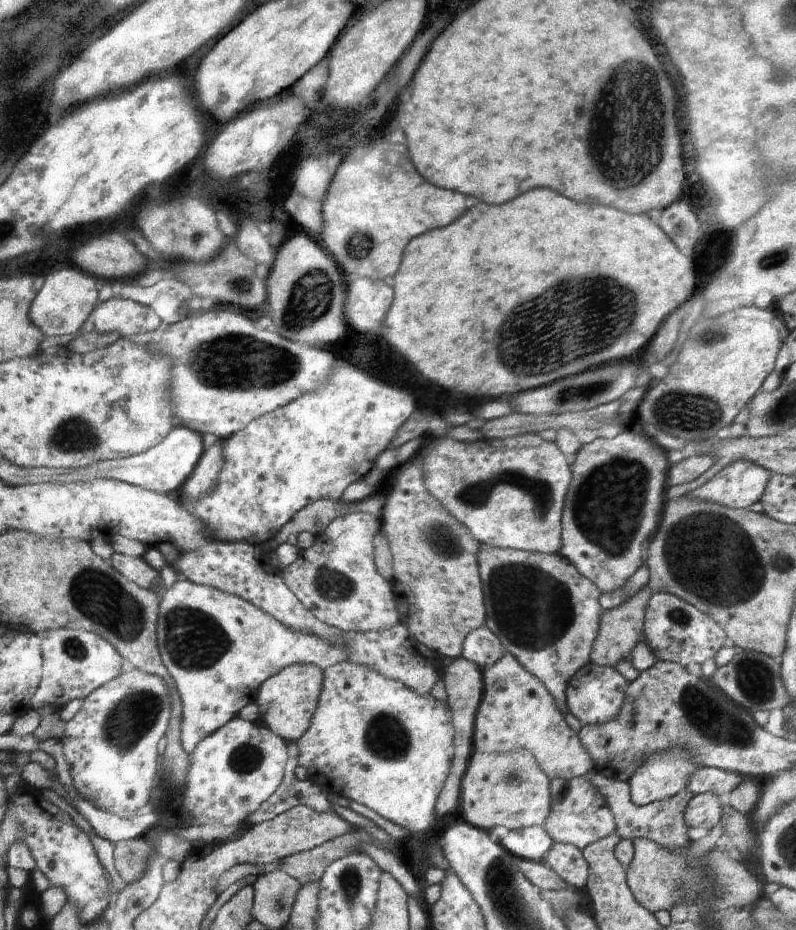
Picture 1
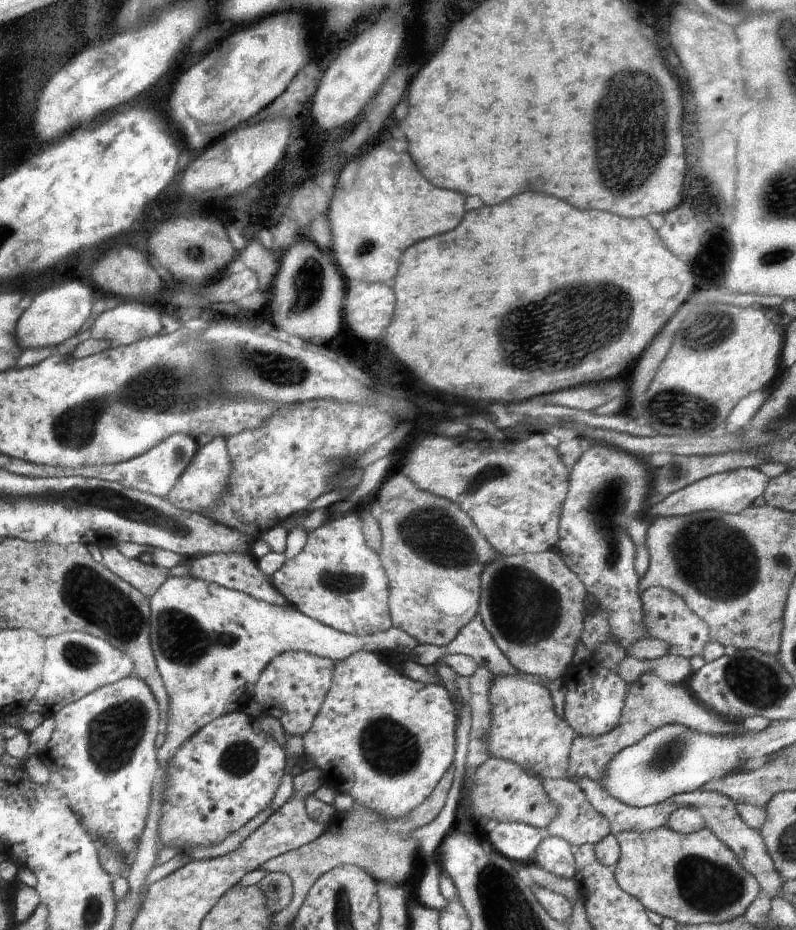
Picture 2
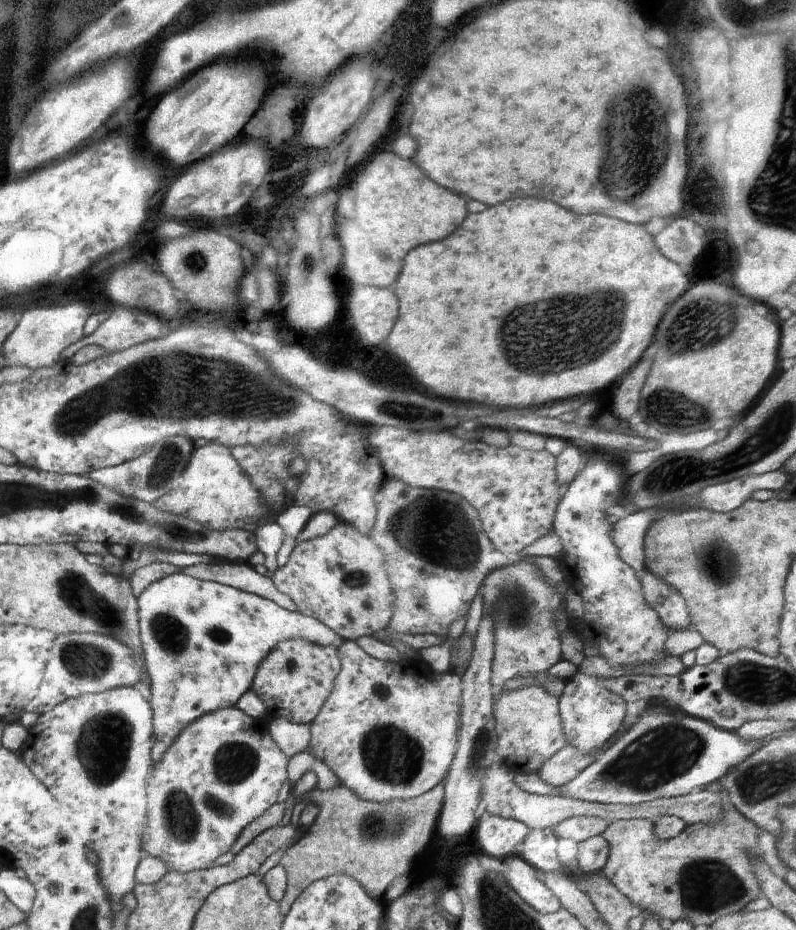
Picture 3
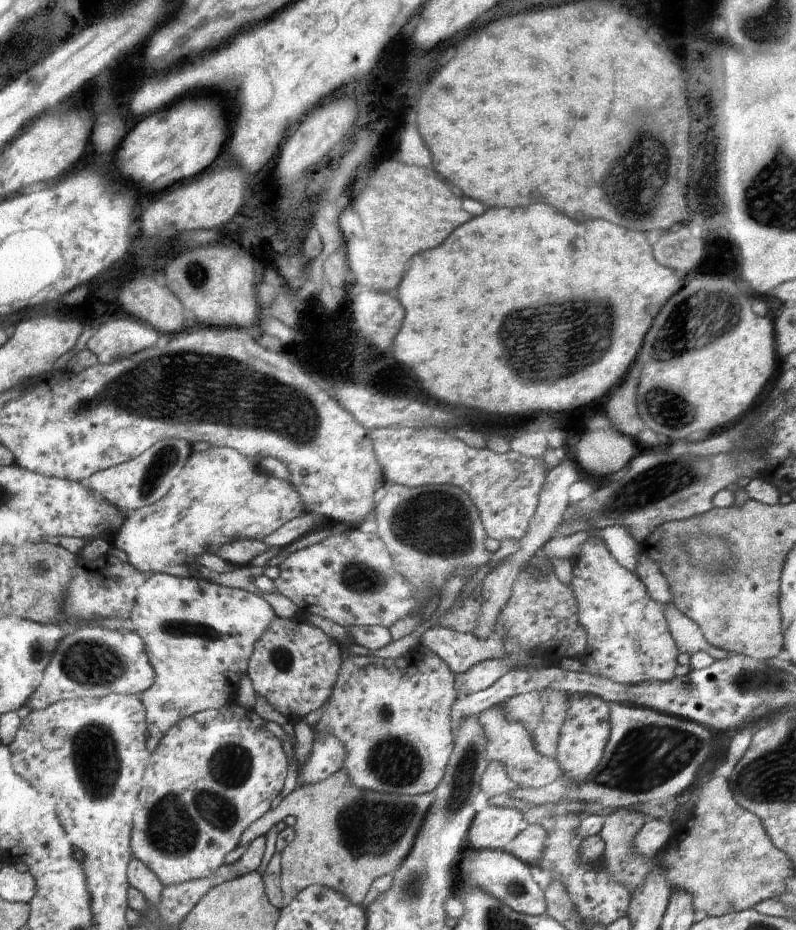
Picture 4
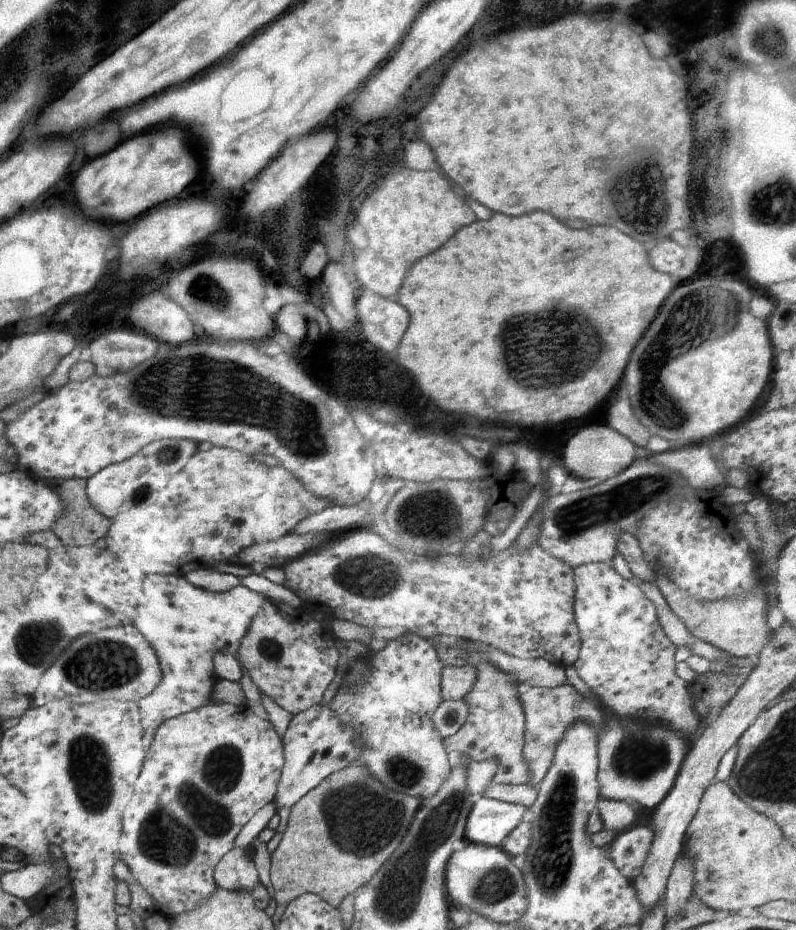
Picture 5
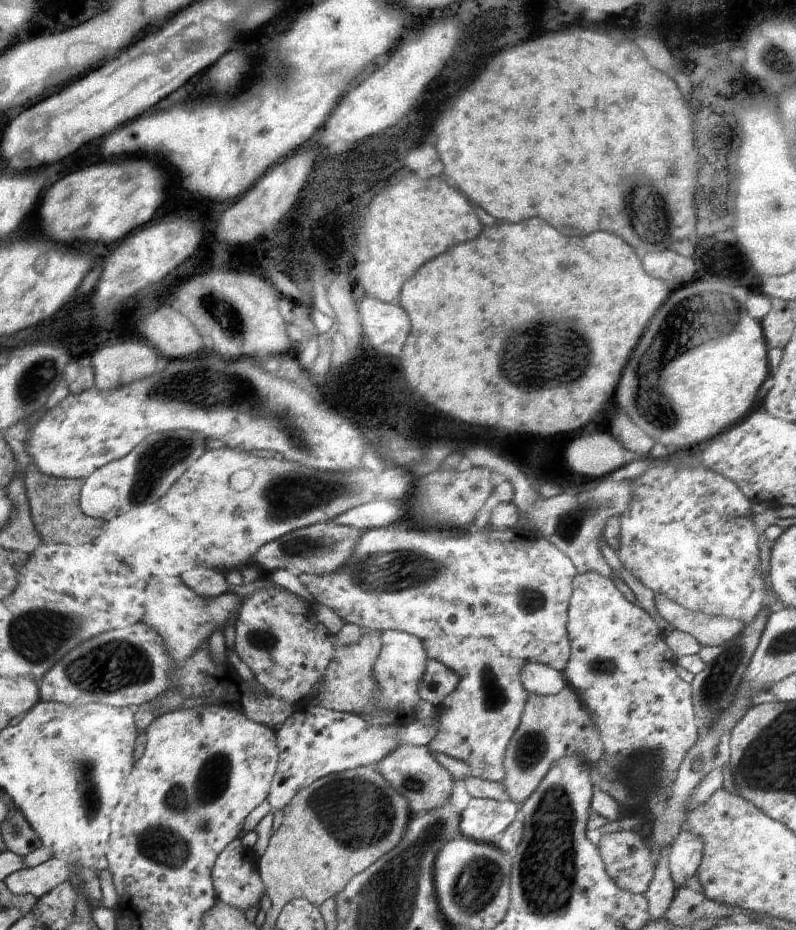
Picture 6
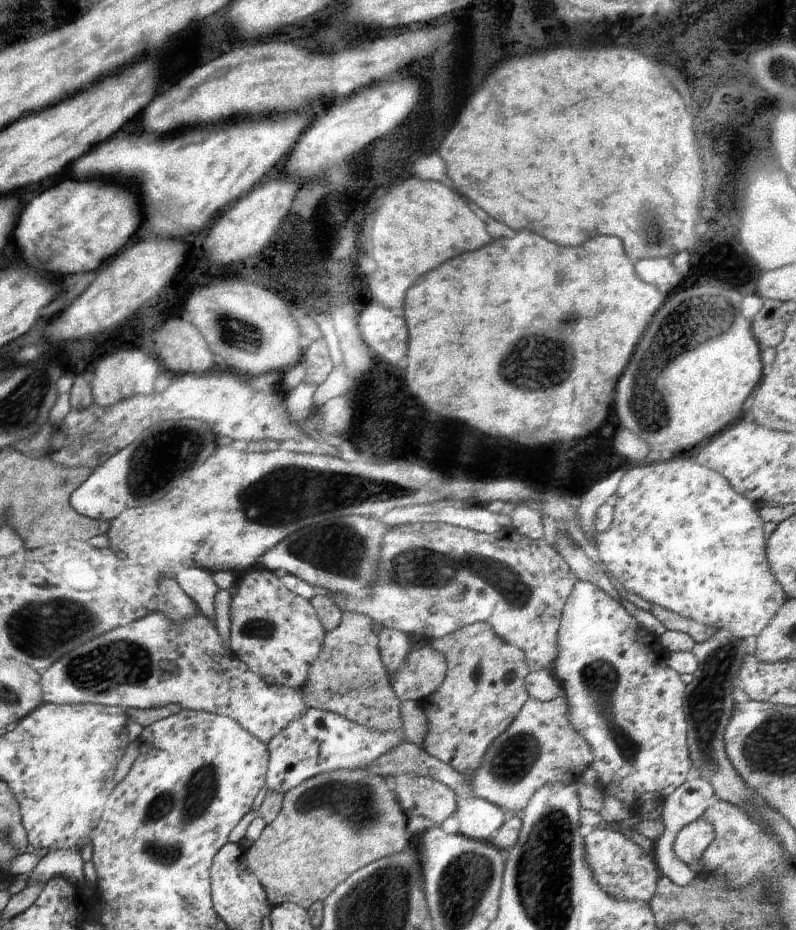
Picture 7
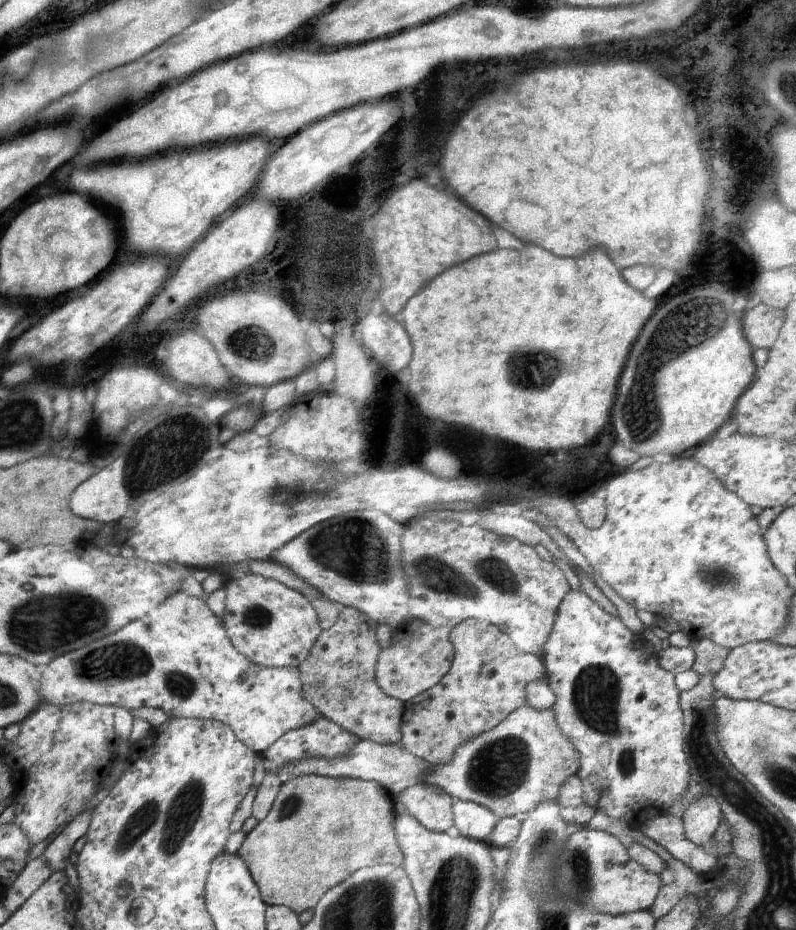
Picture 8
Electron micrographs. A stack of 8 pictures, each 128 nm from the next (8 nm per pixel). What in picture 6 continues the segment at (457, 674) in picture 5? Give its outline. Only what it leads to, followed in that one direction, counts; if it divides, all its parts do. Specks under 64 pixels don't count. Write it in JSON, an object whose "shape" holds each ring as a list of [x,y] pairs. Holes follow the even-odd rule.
{"shape":[[[433,657],[428,658],[428,667],[421,678],[418,694],[421,700],[431,702],[437,708],[454,692],[460,682],[457,673]]]}

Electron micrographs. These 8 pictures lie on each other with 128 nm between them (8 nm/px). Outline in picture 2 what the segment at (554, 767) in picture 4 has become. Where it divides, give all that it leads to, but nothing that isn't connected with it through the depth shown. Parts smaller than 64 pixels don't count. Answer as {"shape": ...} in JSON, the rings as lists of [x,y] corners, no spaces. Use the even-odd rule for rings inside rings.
{"shape":[[[643,674],[638,680],[628,684],[622,716],[614,730],[595,739],[577,736],[573,740],[572,753],[569,754],[569,767],[562,779],[577,782],[575,779],[589,778],[599,781],[604,774],[606,764],[617,752],[638,742],[649,732],[669,724],[681,724],[692,730],[715,735],[727,735],[742,731],[739,723],[726,719],[722,714],[717,715],[707,706],[699,703],[686,684],[670,683],[656,675]]]}

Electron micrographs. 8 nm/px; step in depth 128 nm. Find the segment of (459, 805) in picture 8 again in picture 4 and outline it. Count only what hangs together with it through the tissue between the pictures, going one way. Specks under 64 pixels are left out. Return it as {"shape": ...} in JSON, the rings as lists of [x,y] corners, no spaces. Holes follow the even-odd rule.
{"shape":[[[482,801],[482,810],[478,811],[472,826],[469,828],[469,839],[474,849],[494,849],[504,851],[512,845],[513,840],[528,826],[523,812],[504,804]]]}

